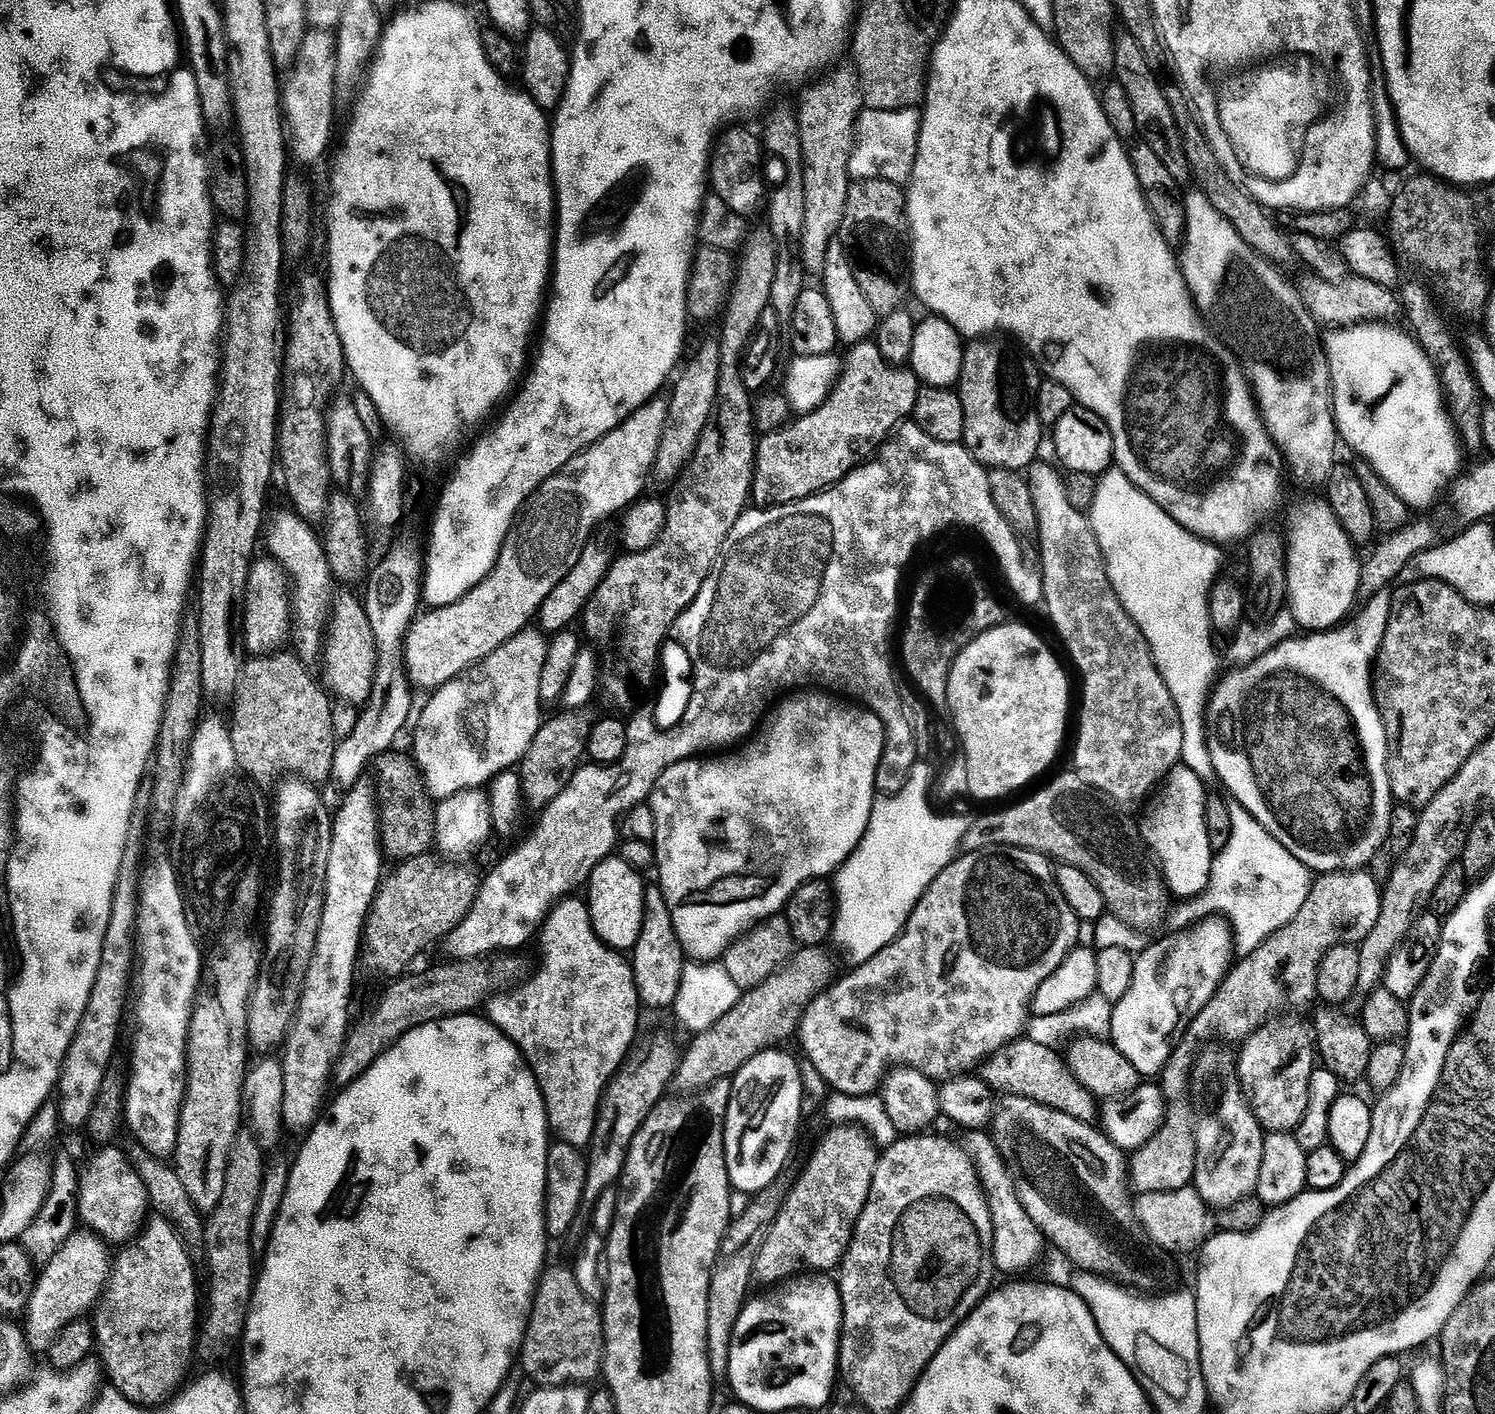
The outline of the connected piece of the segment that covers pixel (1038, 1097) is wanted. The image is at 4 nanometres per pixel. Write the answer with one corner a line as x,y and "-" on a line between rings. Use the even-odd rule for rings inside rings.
1029,1038
1008,1044
1002,1051
989,1057
981,1067
980,1076
996,1092
1030,1098
1040,1105
1070,1114
1079,1121
1092,1124
1100,1114
1097,1097
1078,1082
1063,1055
1057,1049
1036,1044

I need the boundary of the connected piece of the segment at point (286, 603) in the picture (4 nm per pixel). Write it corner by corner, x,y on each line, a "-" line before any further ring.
271,556
253,561
250,574
247,576
247,586
244,591
242,617
240,626
242,640
253,657
275,655
292,632
292,584
289,575
281,563

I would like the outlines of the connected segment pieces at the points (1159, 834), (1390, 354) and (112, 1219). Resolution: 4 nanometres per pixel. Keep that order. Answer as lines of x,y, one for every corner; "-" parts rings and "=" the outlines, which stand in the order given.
1183,766
1174,767
1151,797
1152,805
1148,808
1145,820
1139,821
1144,843
1158,861
1164,881
1168,883
1168,890
1176,898
1196,897
1207,889
1210,882
1214,853
1210,846
1210,834
1206,830
1206,802
1209,793
1204,792
1204,788
1205,781
1200,780
1194,770
=
1359,322
1352,327
1336,330
1332,337
1327,337
1326,352
1328,362
1328,375
1330,377
1330,389
1332,396
1332,412
1336,415
1336,430
1341,441
1344,440
1368,463
1367,467
1375,472
1384,483
1390,486
1398,495
1407,502
1409,509
1428,508
1440,495
1449,491
1450,485
1461,475
1460,456
1462,457
1462,445
1460,437
1456,435
1456,426
1449,416
1444,398
1444,389
1440,387
1440,374
1432,359
1424,353
1424,349
1411,335
1408,336
1400,328
1391,328
1388,322
=
104,1146
99,1149
100,1153
88,1164
86,1171
80,1176
80,1193
77,1198
79,1208
79,1223
87,1226
101,1240
112,1246
127,1246
140,1235
150,1216
150,1207
147,1187
143,1184
137,1165
134,1160
127,1156
116,1146

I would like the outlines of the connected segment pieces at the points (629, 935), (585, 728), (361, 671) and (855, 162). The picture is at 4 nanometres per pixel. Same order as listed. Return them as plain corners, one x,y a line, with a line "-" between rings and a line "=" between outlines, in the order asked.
613,854
605,858
592,871
592,877
586,885
586,903
592,919
594,930
602,942
618,952
627,953
635,948
638,934
644,921
644,892
646,880
641,873
635,872
619,855
=
564,710
561,713
541,723
530,750
518,766
521,792
525,803
531,809
532,807
536,808
535,810
546,808
565,789
570,775
581,765
587,751
591,725
588,722
580,722
580,714
577,711
=
351,591
335,597
331,620
324,641
322,667
328,671
328,680
336,687
335,695
355,702
367,701
372,694
372,682
376,675
376,643
374,630
370,630
370,618
366,614
361,597
351,596
=
865,108
856,121
856,145
850,154
849,177
857,180
885,180
891,184
907,185
912,179
914,162
918,154
918,138
920,137
921,113
915,108
906,110
874,110

